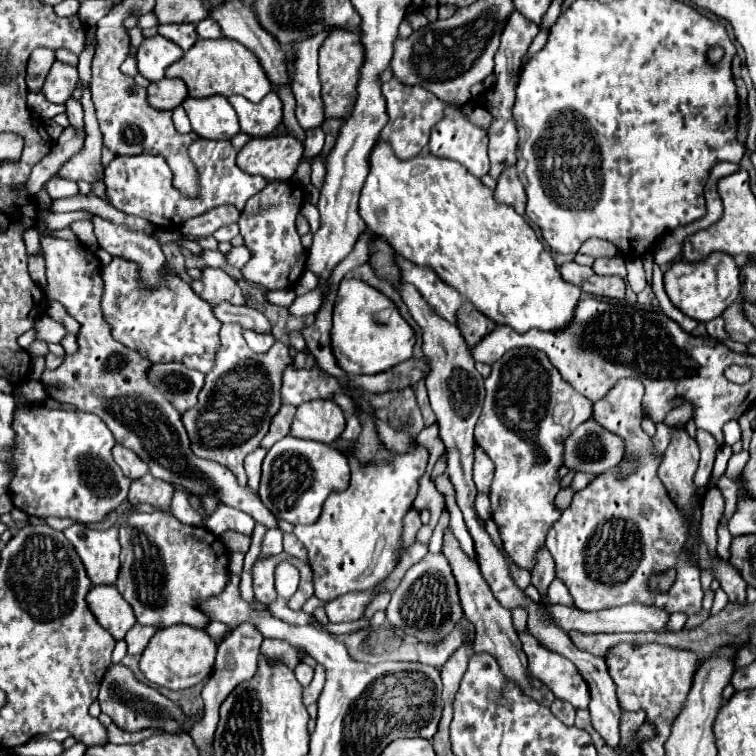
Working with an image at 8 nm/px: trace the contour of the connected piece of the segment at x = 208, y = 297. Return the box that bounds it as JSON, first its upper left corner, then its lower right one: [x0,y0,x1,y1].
[190,267,244,305]

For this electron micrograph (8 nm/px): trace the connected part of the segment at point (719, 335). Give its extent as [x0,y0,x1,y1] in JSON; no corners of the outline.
[706,317,746,353]

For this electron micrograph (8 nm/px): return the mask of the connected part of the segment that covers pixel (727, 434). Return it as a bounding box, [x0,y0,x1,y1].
[724,421,740,445]

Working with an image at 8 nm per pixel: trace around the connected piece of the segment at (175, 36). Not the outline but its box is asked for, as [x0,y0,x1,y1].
[158,23,198,51]

